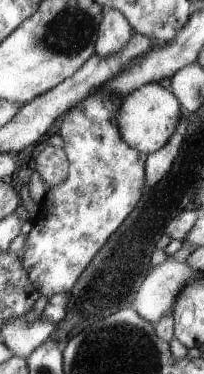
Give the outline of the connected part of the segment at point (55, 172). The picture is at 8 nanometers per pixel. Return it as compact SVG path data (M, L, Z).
M47 145L32 159L31 168L41 177L46 188L57 187L65 181L68 173L68 160L61 147Z

